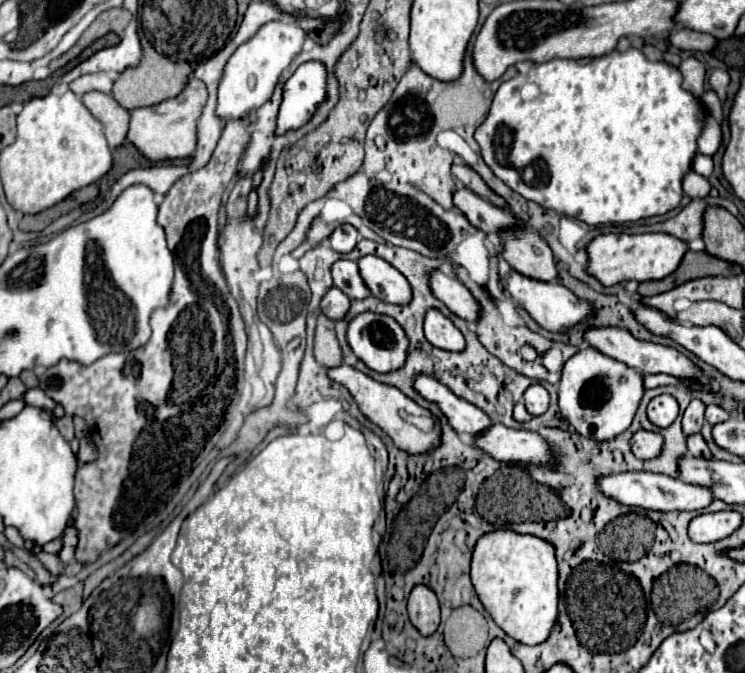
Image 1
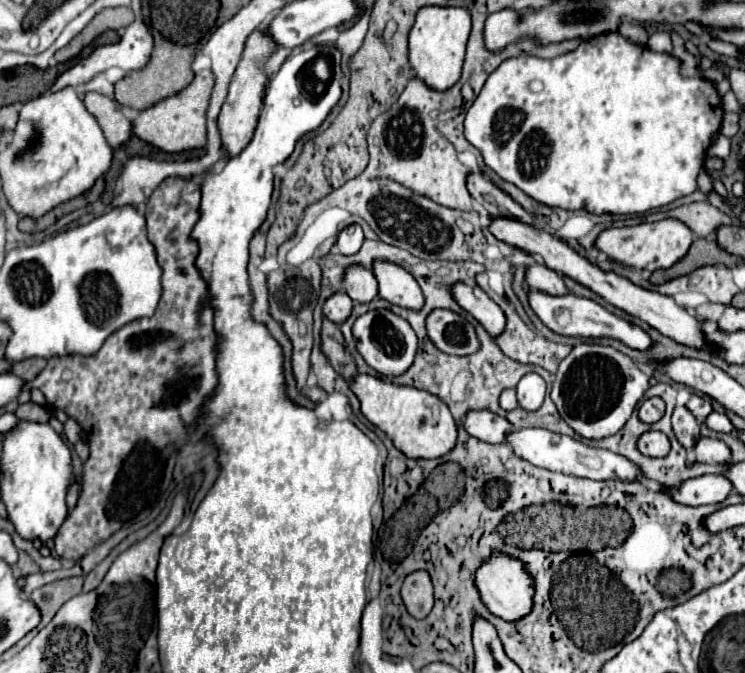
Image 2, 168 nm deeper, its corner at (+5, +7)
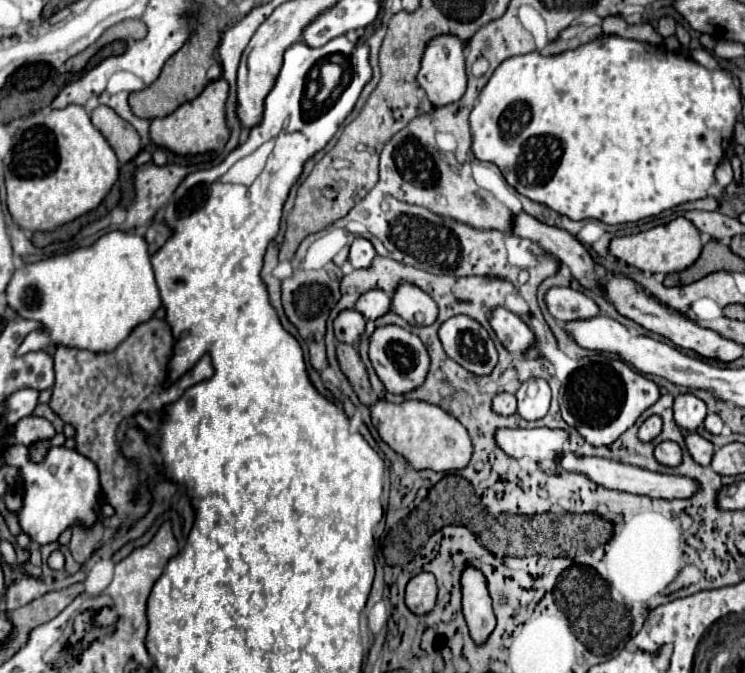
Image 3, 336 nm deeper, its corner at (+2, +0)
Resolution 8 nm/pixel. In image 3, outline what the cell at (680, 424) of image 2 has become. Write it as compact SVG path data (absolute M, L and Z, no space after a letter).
M685 431L685 443L689 447L691 457L699 463L699 465L709 465L711 457L715 453L715 445L709 443L707 439L703 439L701 435L697 435L695 431Z

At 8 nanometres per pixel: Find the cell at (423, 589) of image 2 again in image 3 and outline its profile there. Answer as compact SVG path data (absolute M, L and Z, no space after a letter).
M419 573L407 583L405 603L413 613L417 615L429 613L435 605L435 599L437 599L437 583L433 573Z

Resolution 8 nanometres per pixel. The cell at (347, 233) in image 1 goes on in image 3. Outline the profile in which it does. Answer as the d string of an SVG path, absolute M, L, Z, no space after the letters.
M357 237L351 245L351 253L349 253L349 263L355 267L355 269L367 269L371 267L371 261L375 259L375 247L371 245L371 241L363 239L363 237Z

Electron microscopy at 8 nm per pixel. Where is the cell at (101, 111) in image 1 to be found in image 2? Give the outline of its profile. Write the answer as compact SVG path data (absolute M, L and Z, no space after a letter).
M88 92L84 96L84 106L98 120L98 124L112 148L122 146L130 138L130 132L132 132L130 120L122 114L122 106L116 100L108 98L104 94Z

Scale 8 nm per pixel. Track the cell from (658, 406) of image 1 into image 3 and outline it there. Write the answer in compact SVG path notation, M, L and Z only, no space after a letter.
M651 415L641 427L639 427L639 439L641 441L653 441L661 433L661 419L657 415Z

